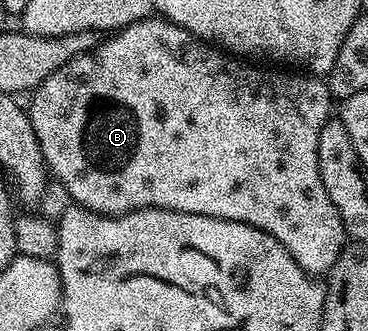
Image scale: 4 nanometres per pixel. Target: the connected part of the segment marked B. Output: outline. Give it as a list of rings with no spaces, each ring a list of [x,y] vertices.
[[[164,17],[141,19],[120,28],[116,33],[102,38],[92,51],[71,60],[63,69],[51,73],[47,81],[32,92],[33,104],[28,104],[29,120],[35,129],[35,137],[41,146],[45,165],[52,178],[65,186],[72,202],[78,207],[94,211],[96,215],[112,217],[126,215],[129,211],[139,211],[143,207],[162,207],[165,211],[182,211],[196,215],[210,215],[216,219],[230,219],[266,231],[308,275],[324,276],[335,265],[341,252],[347,246],[345,226],[339,217],[339,209],[331,205],[327,189],[323,189],[323,177],[319,177],[319,133],[331,118],[329,99],[331,92],[324,78],[308,73],[294,73],[289,69],[266,69],[261,65],[244,67],[240,58],[226,53],[197,39],[179,25],[170,23]]]

